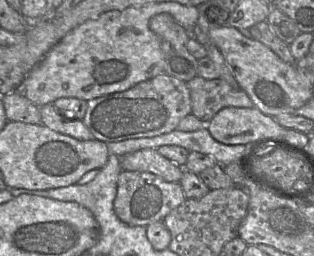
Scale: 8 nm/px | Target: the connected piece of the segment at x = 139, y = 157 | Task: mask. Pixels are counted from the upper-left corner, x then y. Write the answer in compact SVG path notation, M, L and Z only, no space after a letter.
M152 149L126 154L119 161L123 171L148 172L171 183L179 183L185 170Z

